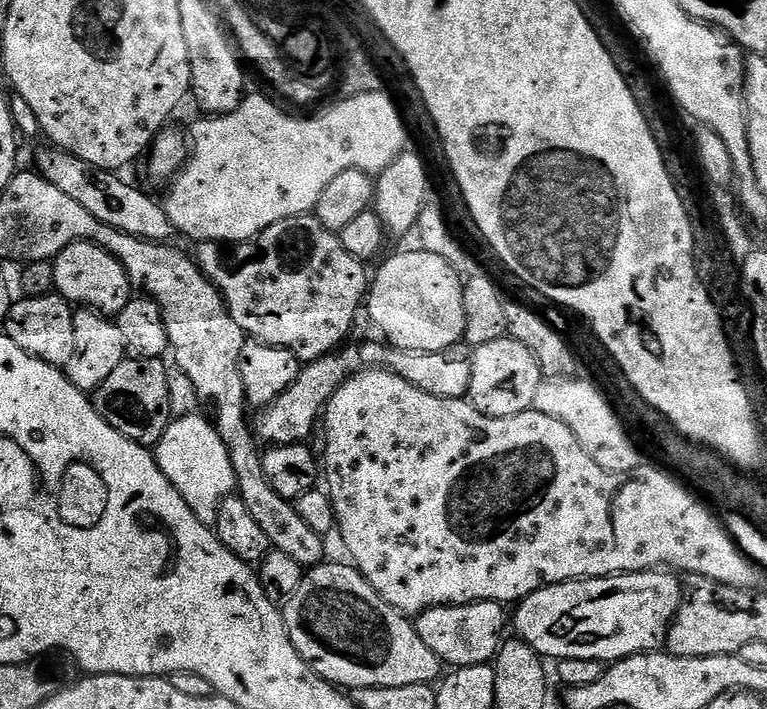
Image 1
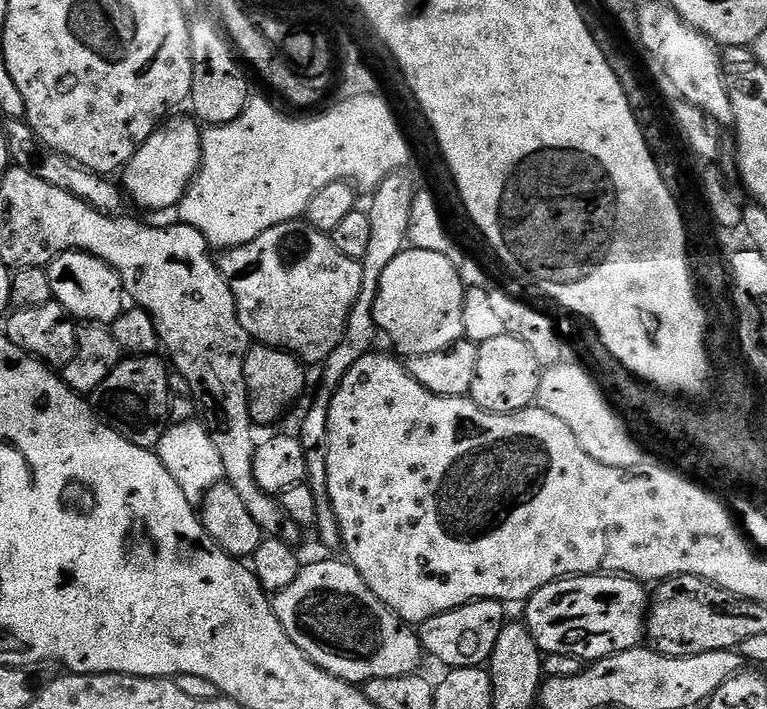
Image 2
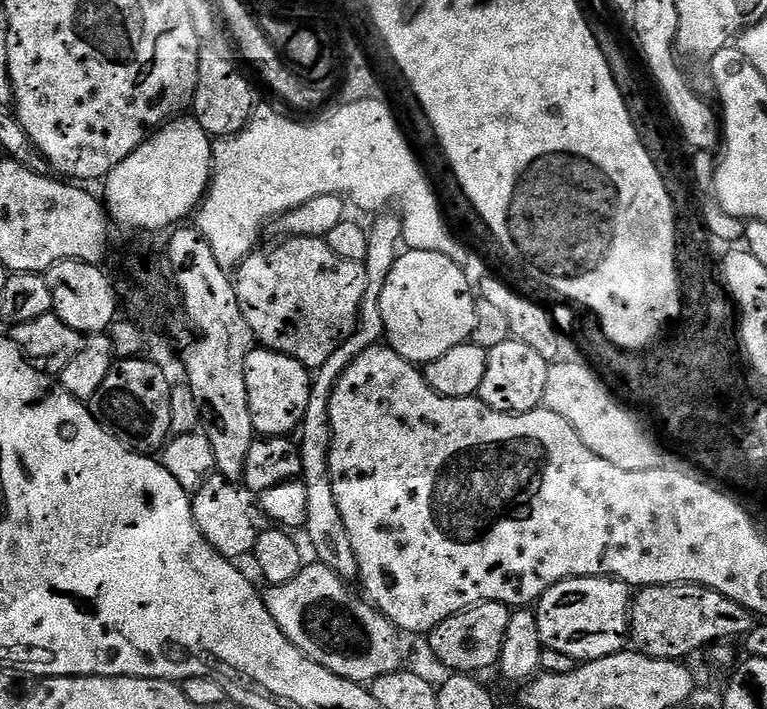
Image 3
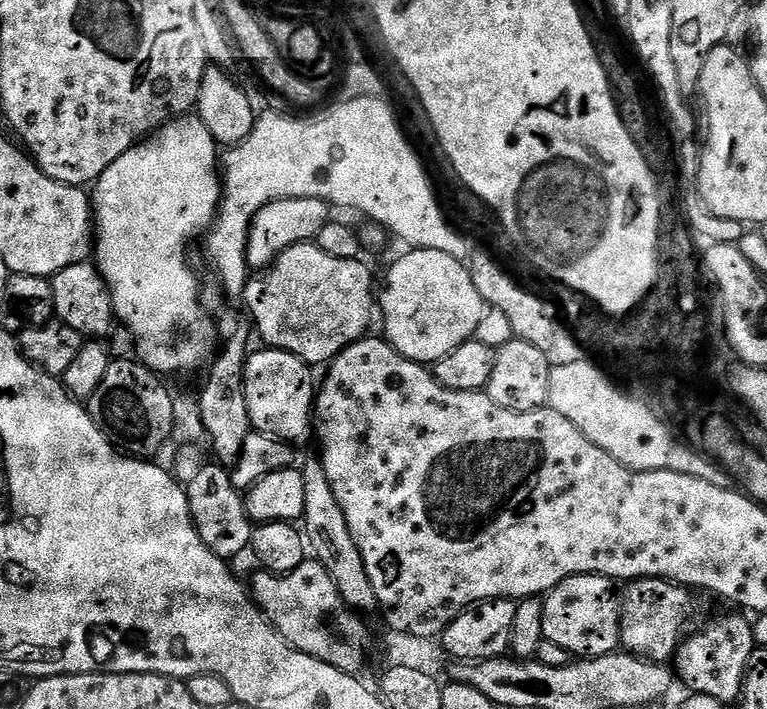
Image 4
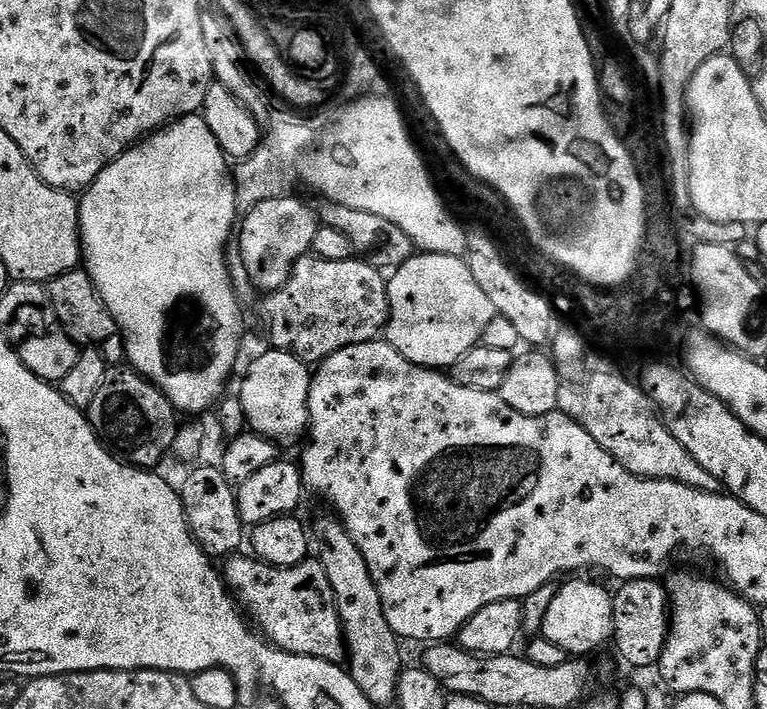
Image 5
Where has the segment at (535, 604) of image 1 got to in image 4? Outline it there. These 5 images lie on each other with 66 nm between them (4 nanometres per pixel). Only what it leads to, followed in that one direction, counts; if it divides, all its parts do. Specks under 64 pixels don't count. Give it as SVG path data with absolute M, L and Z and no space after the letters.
M571 576L543 597L545 640L576 658L611 656L620 648L620 596L607 576Z

